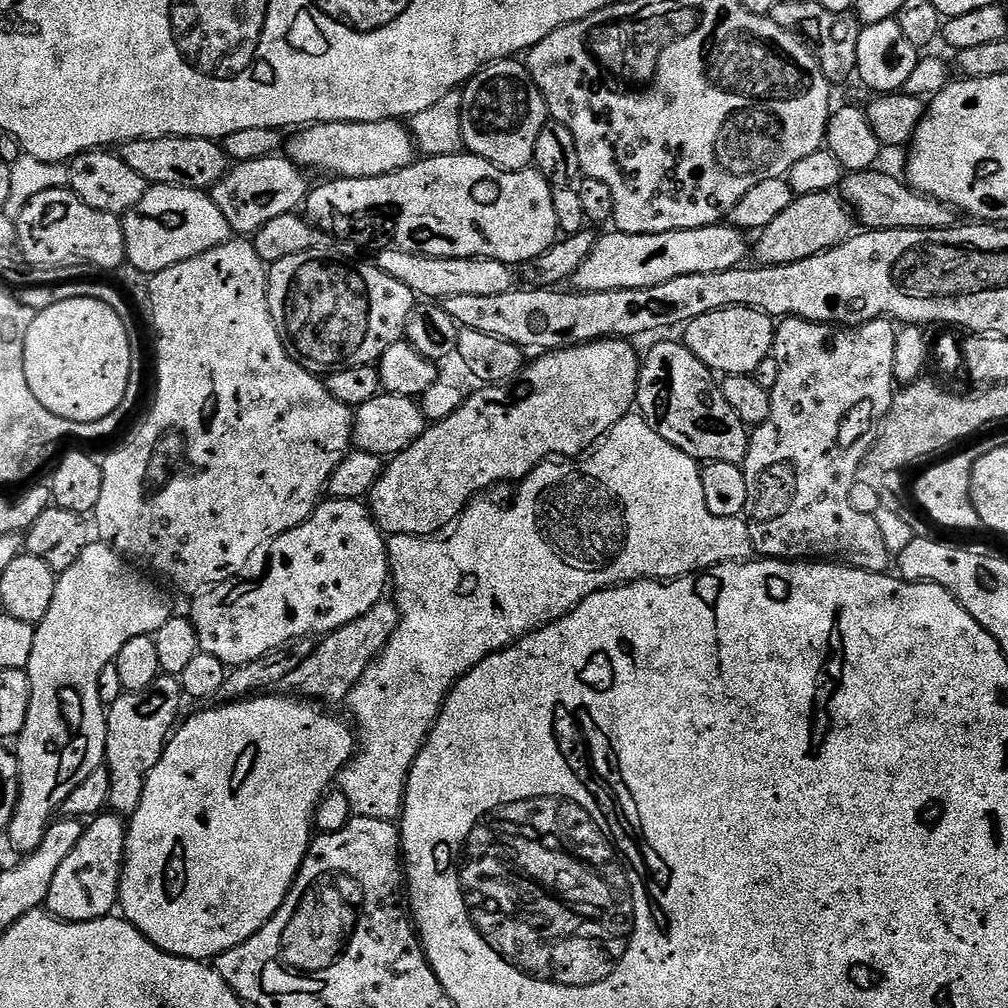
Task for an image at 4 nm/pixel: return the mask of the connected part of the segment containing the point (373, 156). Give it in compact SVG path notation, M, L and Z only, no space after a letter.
M398 120L365 124L314 124L293 136L296 137L286 144L288 159L301 170L313 168L316 172L328 172L324 174L332 178L374 178L415 164L418 159L418 149L411 131Z

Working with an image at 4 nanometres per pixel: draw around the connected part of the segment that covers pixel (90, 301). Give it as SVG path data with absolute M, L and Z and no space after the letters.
M66 298L66 302L54 302L54 306L38 312L34 322L30 322L30 330L26 330L26 346L24 347L26 382L30 382L30 390L34 390L34 398L38 398L38 402L42 402L42 406L46 406L50 414L58 414L58 418L66 418L68 422L82 422L83 424L98 422L98 418L106 418L106 414L114 414L114 410L122 406L126 394L133 387L132 356L134 356L134 349L130 346L130 338L126 334L126 326L123 325L122 318L106 302L94 298Z

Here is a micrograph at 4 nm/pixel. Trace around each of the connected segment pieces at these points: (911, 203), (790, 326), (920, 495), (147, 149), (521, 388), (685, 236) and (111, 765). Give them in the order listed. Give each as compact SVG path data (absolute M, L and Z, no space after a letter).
M881 170L850 172L842 181L842 199L853 217L868 230L946 230L958 224L957 213L950 205L922 196L903 179L895 180Z
M784 318L776 324L776 337L772 343L772 357L778 362L778 382L774 382L772 387L772 397L770 398L770 418L766 422L755 425L751 429L750 439L748 442L748 453L742 465L744 469L744 477L746 478L746 494L748 495L748 506L746 509L746 521L749 526L750 538L753 540L755 551L761 557L771 558L774 560L786 560L789 562L831 562L833 564L844 564L847 568L857 568L858 570L866 570L867 572L883 572L889 571L890 565L893 563L894 556L886 550L886 541L882 539L882 533L878 531L878 522L875 516L867 516L866 514L858 514L858 510L854 510L854 506L850 503L850 490L854 490L856 481L861 479L862 472L860 467L863 466L864 460L869 459L872 447L876 445L876 436L880 432L880 425L883 424L888 411L892 405L892 398L894 395L894 385L896 379L894 378L894 346L896 345L896 333L898 331L897 325L891 319L885 318L882 320L866 320L859 326L833 326L830 324L815 324L813 320L802 320L799 318Z
M977 439L973 448L968 448L965 452L960 452L957 456L952 456L949 460L944 460L941 464L936 464L933 468L928 468L916 480L916 500L920 503L920 508L936 524L941 524L944 528L957 528L960 532L972 532L975 528L981 527L980 515L972 501L972 471L974 462L982 458L990 450L998 447L996 440Z
M167 136L149 140L125 140L118 154L126 166L148 180L149 185L178 186L211 190L228 173L230 161L227 152L215 140L197 136Z
M613 338L610 340L595 340L589 344L579 344L573 348L558 348L545 351L536 361L529 363L520 369L520 372L506 384L490 384L477 387L477 392L467 397L464 405L450 418L429 423L424 433L420 435L409 448L402 450L398 455L387 461L383 474L372 488L366 503L380 531L388 536L426 536L435 537L445 530L451 529L456 521L460 519L464 509L477 499L487 488L500 484L503 480L519 482L529 476L539 464L545 463L549 458L579 458L589 451L604 435L611 430L623 416L629 415L637 407L636 391L640 381L640 365L642 363L641 353L631 348L629 341L624 338Z
M727 222L691 228L690 230L674 230L666 234L626 234L625 232L609 231L609 236L601 235L596 241L594 250L578 266L572 275L570 284L578 292L609 292L610 290L638 290L662 286L674 278L682 278L686 274L714 274L722 270L739 268L750 256L750 240L739 228L733 228Z
M162 674L153 684L146 686L146 690L125 692L107 709L104 758L112 783L108 808L115 815L131 818L138 810L138 802L142 802L142 790L146 790L146 778L150 770L158 766L164 745L181 719L180 700L182 689L179 679Z

